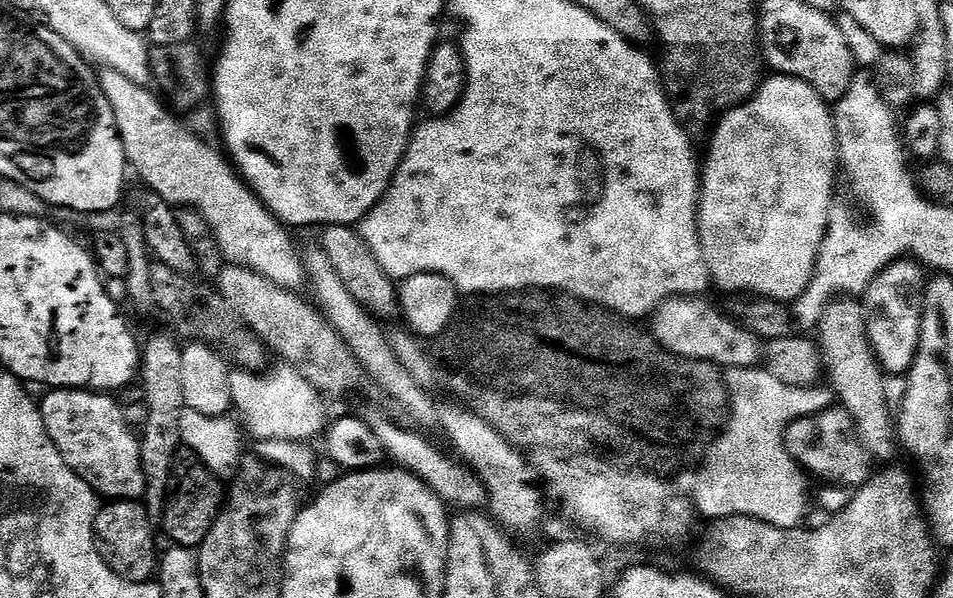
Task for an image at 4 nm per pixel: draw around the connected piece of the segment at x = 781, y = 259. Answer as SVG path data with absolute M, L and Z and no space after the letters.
M772 74L756 89L756 95L743 104L737 104L727 109L719 117L711 133L712 145L708 148L708 157L702 160L702 179L700 181L700 199L698 201L698 227L700 230L700 245L704 251L704 261L708 263L708 275L720 288L725 288L728 294L755 294L769 296L771 300L781 302L795 301L797 296L808 288L812 275L816 273L816 259L820 253L820 243L828 229L828 214L834 207L832 201L832 183L838 176L838 149L836 146L836 122L829 101L821 96L813 84L807 84L796 76L787 74Z

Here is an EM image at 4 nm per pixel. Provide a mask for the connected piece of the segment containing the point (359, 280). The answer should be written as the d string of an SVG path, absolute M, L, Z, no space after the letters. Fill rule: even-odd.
M326 224L319 229L319 232L318 246L326 254L326 258L330 258L330 266L334 266L338 278L342 278L346 290L354 294L356 301L377 317L399 317L401 311L397 281L388 275L385 268L378 262L378 258L374 258L370 246L359 231L350 224Z

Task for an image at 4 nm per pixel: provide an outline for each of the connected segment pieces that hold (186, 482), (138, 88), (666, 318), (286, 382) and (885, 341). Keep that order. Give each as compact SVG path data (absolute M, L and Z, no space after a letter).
M183 446L177 447L170 456L168 492L164 499L162 522L164 532L178 546L196 546L203 540L209 524L220 512L220 505L226 495L225 485L220 485L221 477L212 472Z
M108 66L105 69L104 73L99 73L98 79L106 94L106 102L110 102L110 110L114 110L114 122L126 158L133 169L136 167L140 171L145 184L143 187L149 192L159 194L167 204L189 206L199 212L201 221L206 228L208 224L213 238L216 239L215 247L229 261L253 268L255 272L270 278L283 288L303 289L306 284L304 258L299 251L296 253L296 244L288 233L291 231L256 197L256 193L248 187L244 177L230 163L229 157L219 147L211 148L206 141L199 140L182 121L175 120L164 109L163 102L151 92L151 87L134 82L117 68Z
M681 294L656 304L650 316L650 331L657 342L663 348L692 360L710 360L717 366L728 364L732 368L753 367L762 356L762 344L757 333L700 299L704 298L696 294Z
M283 362L277 365L267 370L236 370L229 375L235 411L244 415L243 423L246 428L248 423L256 438L299 441L300 436L314 435L320 427L325 427L321 393L296 368L289 368Z
M897 258L887 264L874 279L868 291L862 297L862 303L866 309L866 319L868 321L868 341L872 344L872 349L876 352L876 359L880 362L880 367L885 373L900 372L907 373L912 367L918 342L920 341L920 313L922 311L922 297L924 295L924 285L926 276L923 276L921 265L912 258Z

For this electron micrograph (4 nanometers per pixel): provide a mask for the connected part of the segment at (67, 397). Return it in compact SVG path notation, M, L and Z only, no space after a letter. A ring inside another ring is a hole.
M56 386L45 392L48 393L45 394L44 401L41 399L38 404L40 417L44 419L44 430L54 442L58 454L62 454L66 466L70 466L70 470L74 470L78 478L85 480L100 494L119 493L116 492L119 488L124 488L127 484L134 483L136 479L137 481L141 479L140 441L133 425L128 424L126 418L122 418L122 410L118 410L116 401L111 395L100 390L89 390L87 387L69 386Z

